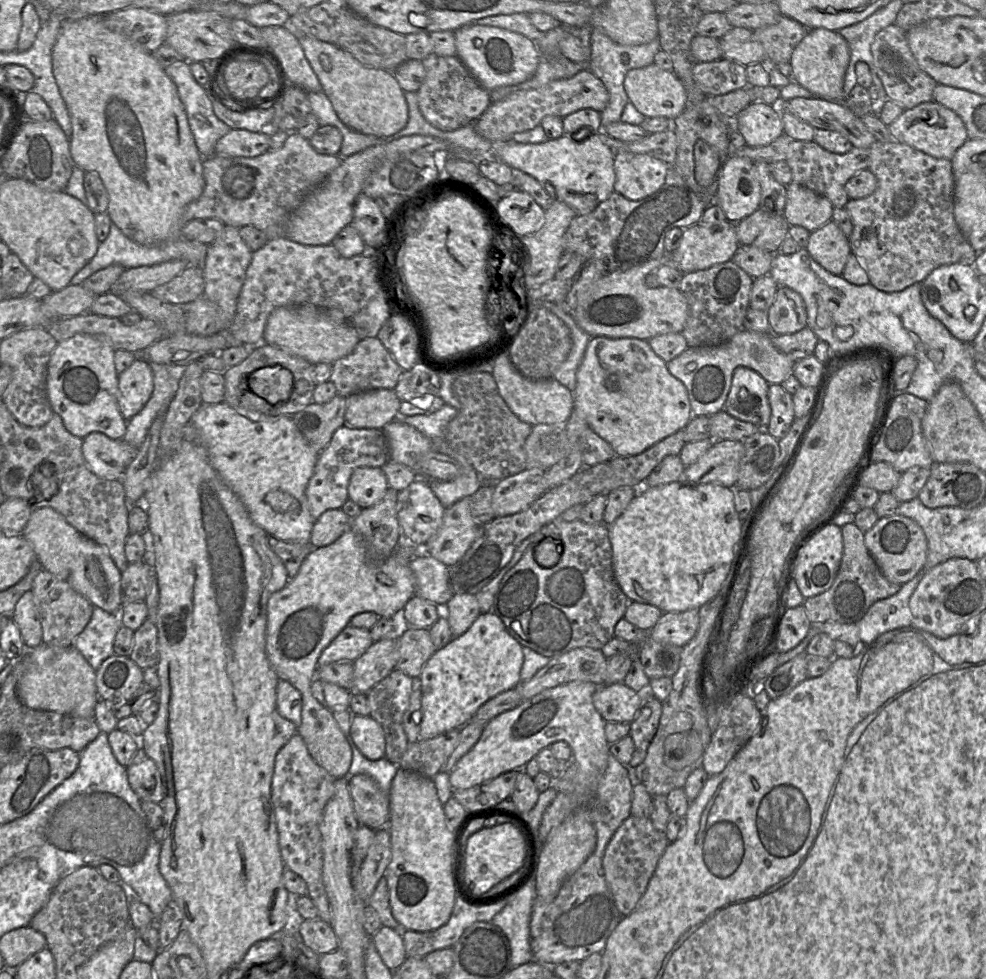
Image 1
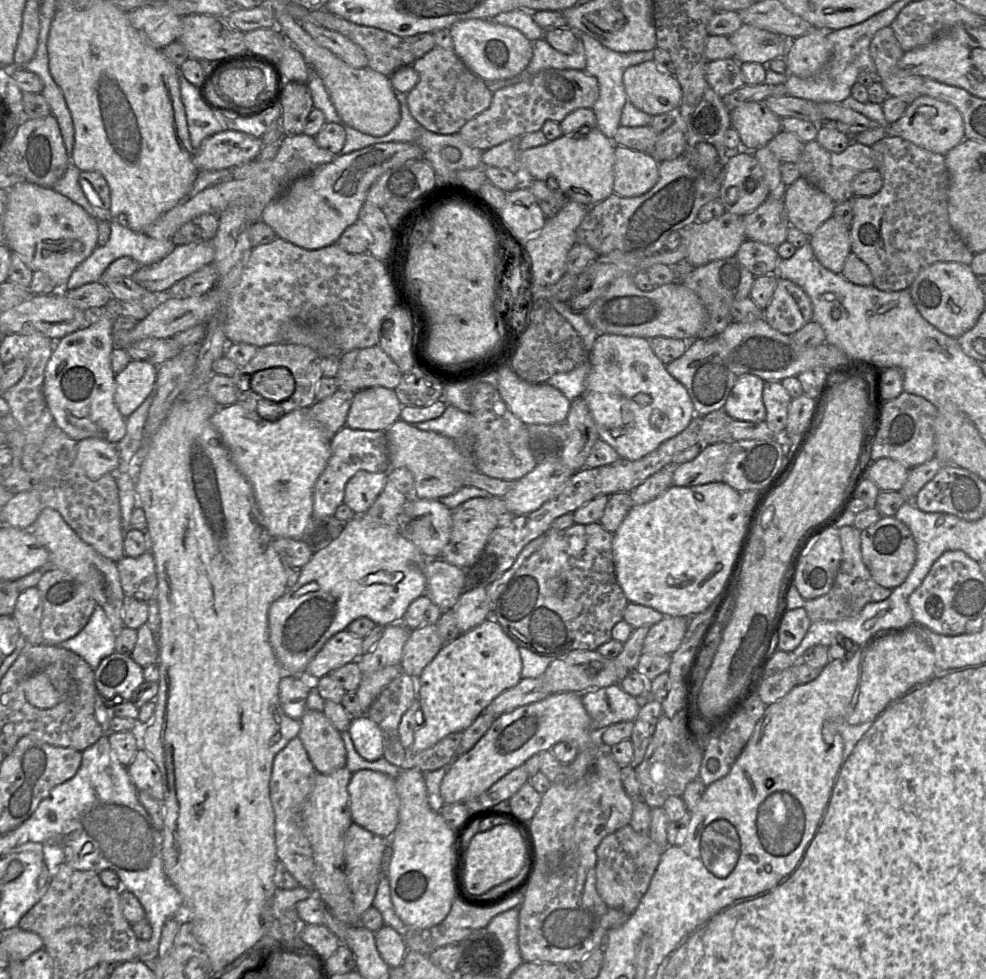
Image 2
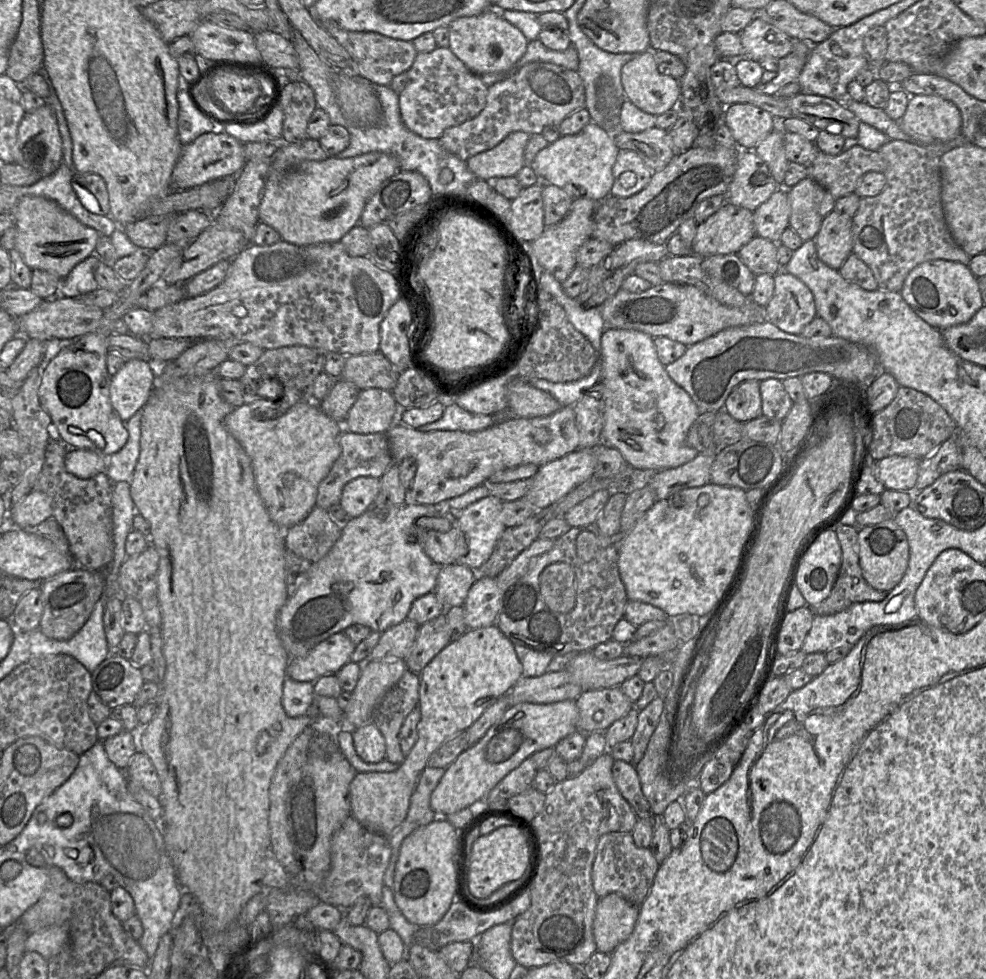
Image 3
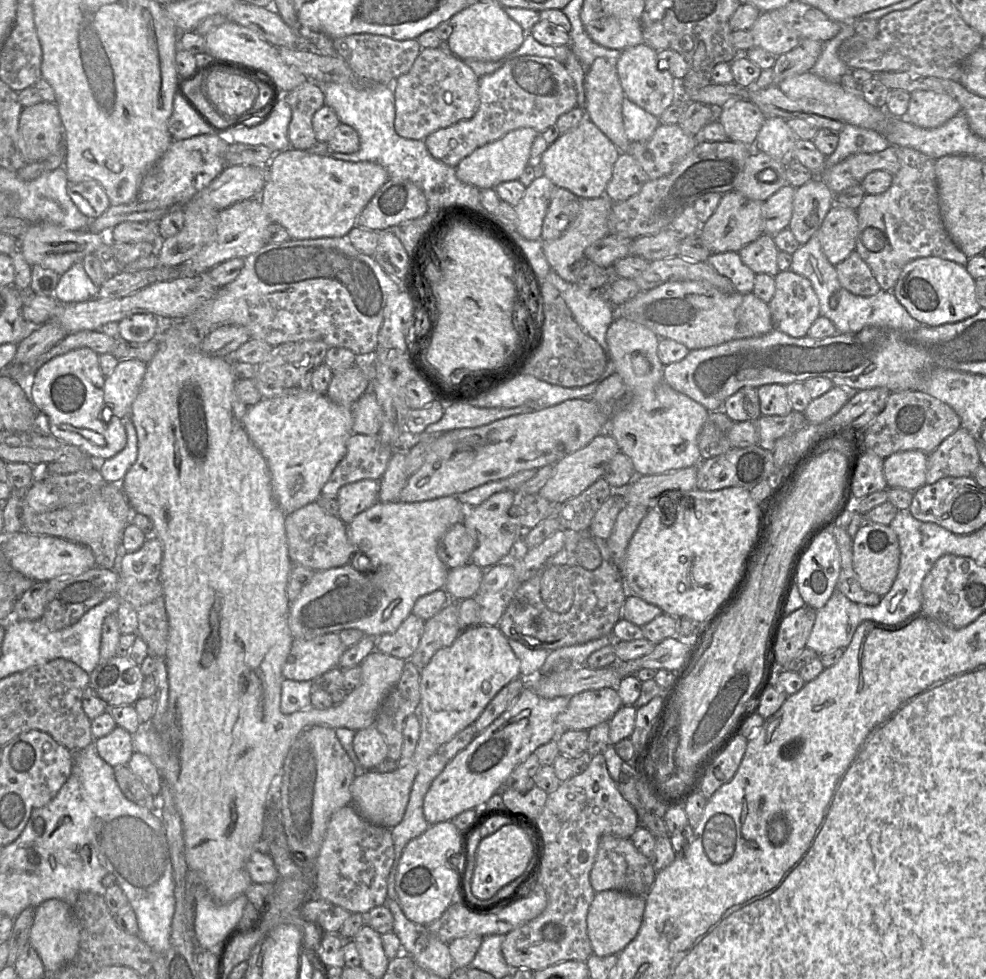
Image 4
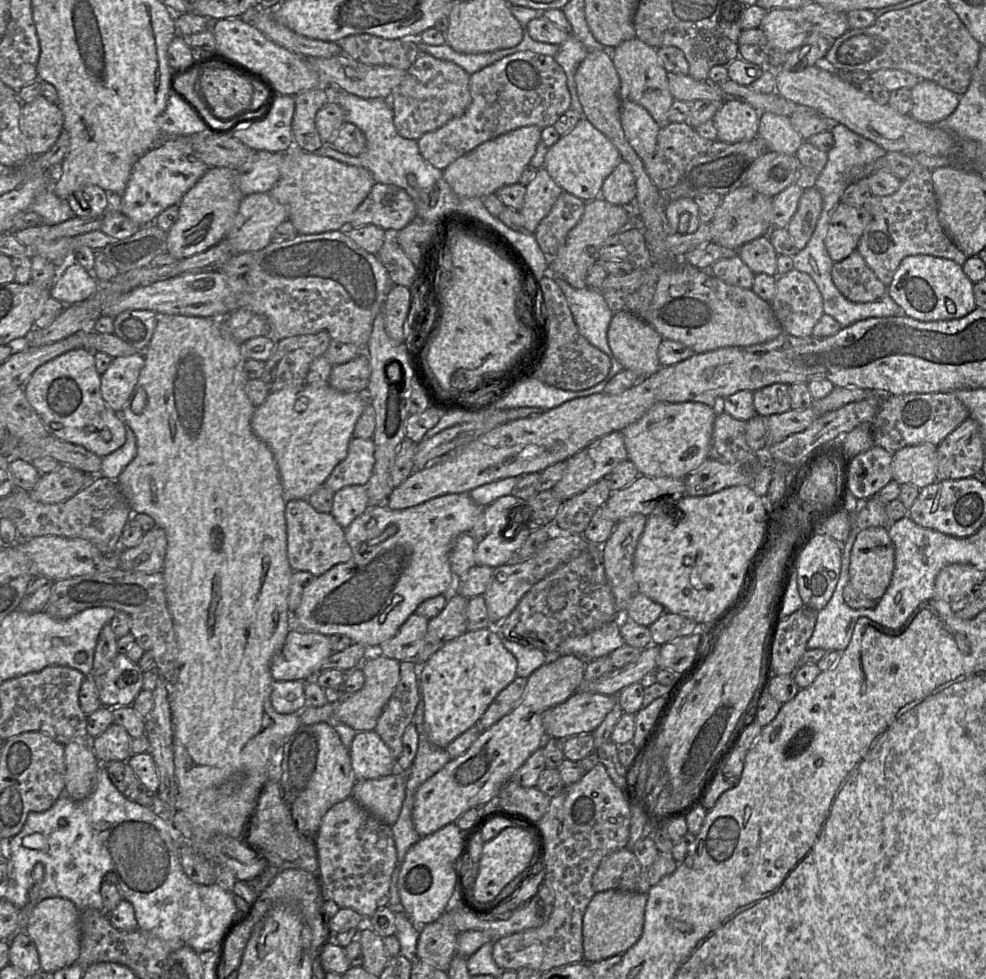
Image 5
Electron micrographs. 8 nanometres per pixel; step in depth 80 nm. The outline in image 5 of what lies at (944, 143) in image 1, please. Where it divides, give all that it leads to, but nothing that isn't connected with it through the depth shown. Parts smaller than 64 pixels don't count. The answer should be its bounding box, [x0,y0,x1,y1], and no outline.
[910,80,960,125]

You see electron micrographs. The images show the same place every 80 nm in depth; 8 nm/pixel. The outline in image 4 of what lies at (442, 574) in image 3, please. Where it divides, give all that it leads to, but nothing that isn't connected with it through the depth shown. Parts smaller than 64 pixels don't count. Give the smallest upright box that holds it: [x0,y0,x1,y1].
[444,562,485,601]

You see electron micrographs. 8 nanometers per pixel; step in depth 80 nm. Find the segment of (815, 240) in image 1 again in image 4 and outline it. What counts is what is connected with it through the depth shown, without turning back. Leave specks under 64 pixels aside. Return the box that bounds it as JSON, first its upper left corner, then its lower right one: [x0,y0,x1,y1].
[819,204,857,266]

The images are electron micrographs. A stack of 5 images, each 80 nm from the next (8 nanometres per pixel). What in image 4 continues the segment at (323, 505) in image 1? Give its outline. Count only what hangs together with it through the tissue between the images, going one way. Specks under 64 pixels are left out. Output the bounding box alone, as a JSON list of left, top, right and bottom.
[321,434,394,497]

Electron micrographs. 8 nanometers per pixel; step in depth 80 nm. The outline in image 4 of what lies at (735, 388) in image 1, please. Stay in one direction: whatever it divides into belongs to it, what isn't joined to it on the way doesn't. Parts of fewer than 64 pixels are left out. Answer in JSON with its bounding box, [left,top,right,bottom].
[722,386,762,422]

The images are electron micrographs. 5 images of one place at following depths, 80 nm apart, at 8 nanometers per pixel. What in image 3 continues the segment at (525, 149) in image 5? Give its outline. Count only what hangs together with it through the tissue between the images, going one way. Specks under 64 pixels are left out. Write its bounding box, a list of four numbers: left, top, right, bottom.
[467,132,529,181]

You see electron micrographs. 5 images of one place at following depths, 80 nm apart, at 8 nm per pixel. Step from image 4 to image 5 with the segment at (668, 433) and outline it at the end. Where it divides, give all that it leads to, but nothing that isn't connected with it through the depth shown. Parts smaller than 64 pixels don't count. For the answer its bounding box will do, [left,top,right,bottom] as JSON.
[607,309,717,478]

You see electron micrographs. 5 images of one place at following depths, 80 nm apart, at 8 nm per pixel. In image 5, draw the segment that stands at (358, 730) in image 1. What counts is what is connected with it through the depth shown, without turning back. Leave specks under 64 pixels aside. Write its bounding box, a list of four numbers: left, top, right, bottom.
[349,731,397,780]

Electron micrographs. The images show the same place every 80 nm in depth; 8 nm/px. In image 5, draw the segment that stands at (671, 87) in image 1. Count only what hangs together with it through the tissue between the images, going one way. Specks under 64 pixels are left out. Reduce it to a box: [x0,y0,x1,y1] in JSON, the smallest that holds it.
[611,38,675,127]

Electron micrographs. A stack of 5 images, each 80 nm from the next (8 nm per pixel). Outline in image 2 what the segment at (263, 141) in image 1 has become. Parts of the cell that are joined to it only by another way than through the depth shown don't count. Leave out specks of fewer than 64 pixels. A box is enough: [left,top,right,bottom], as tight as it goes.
[193,130,263,171]

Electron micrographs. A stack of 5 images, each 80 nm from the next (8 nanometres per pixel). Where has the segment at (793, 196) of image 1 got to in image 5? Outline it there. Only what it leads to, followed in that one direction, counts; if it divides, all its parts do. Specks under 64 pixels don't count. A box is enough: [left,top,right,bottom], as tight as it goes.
[786,186,823,251]

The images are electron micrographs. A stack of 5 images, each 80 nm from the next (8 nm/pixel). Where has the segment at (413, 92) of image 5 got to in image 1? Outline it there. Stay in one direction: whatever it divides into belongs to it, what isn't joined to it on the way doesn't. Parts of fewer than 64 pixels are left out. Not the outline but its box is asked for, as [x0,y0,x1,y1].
[417,53,491,131]

